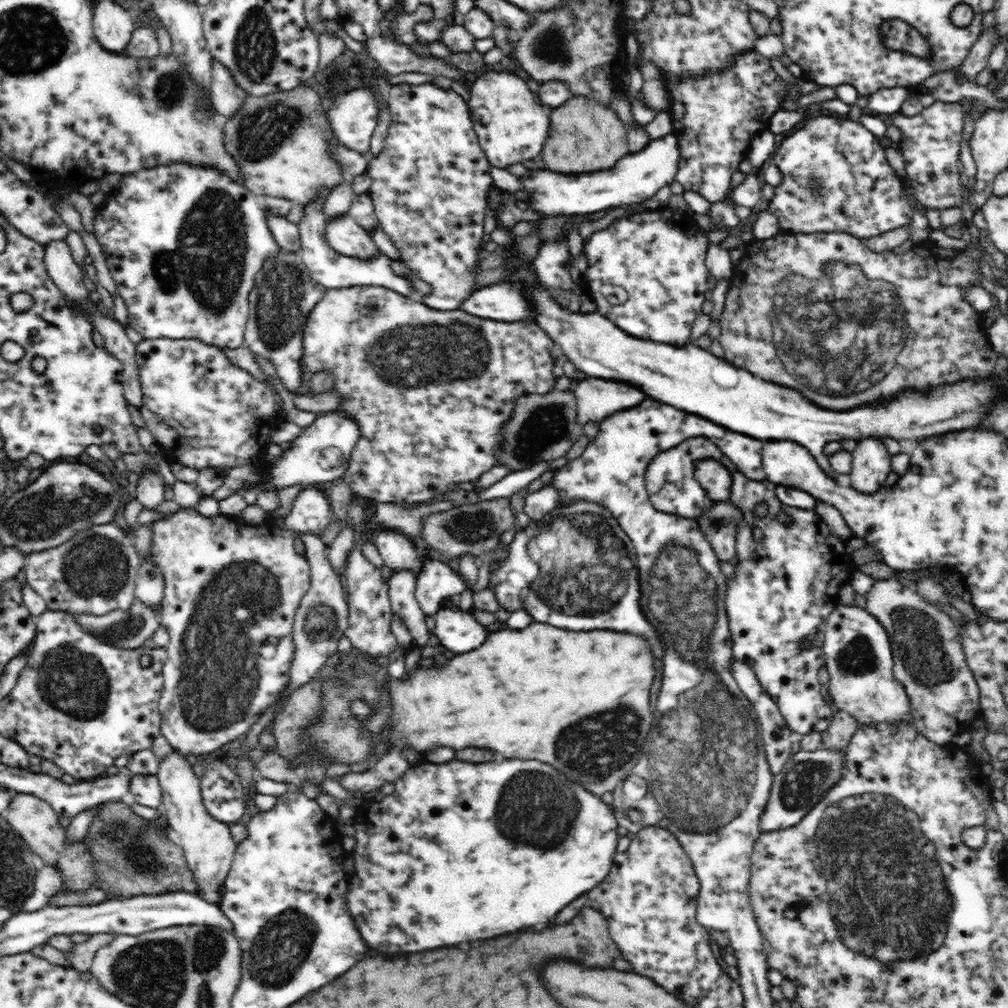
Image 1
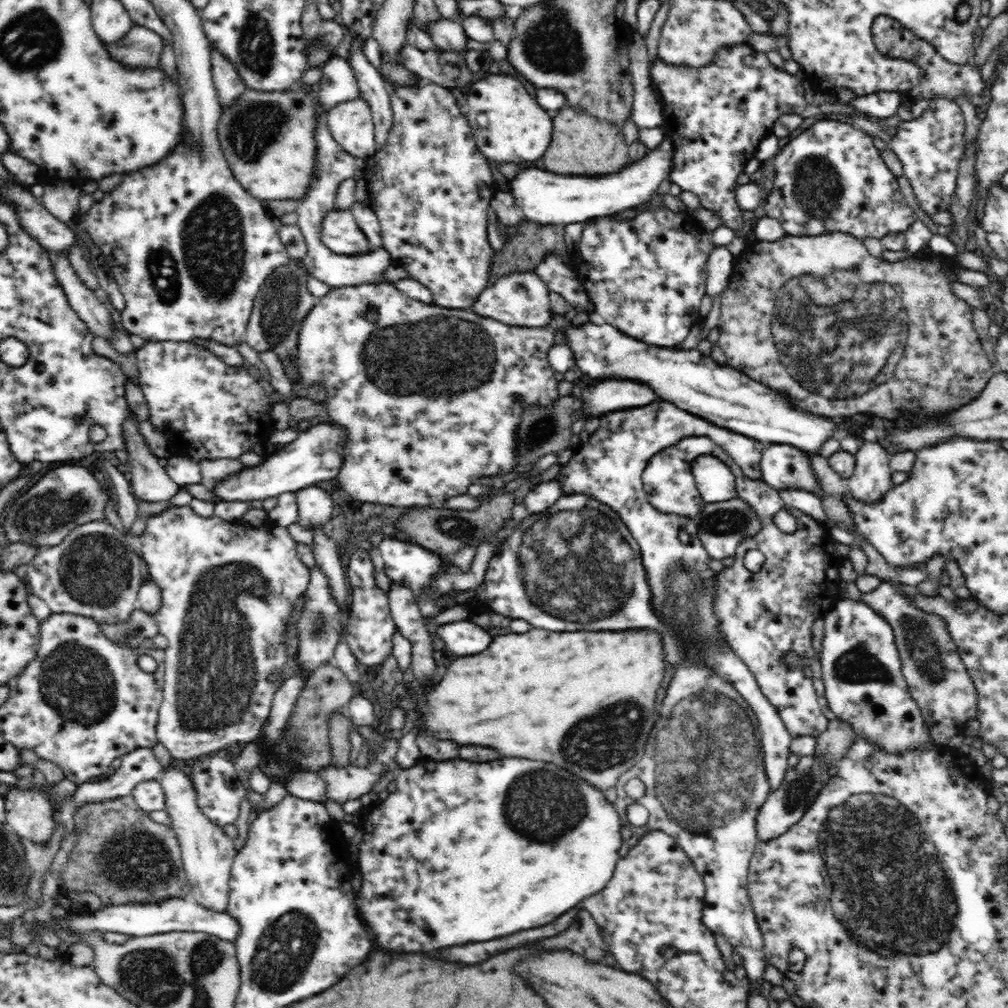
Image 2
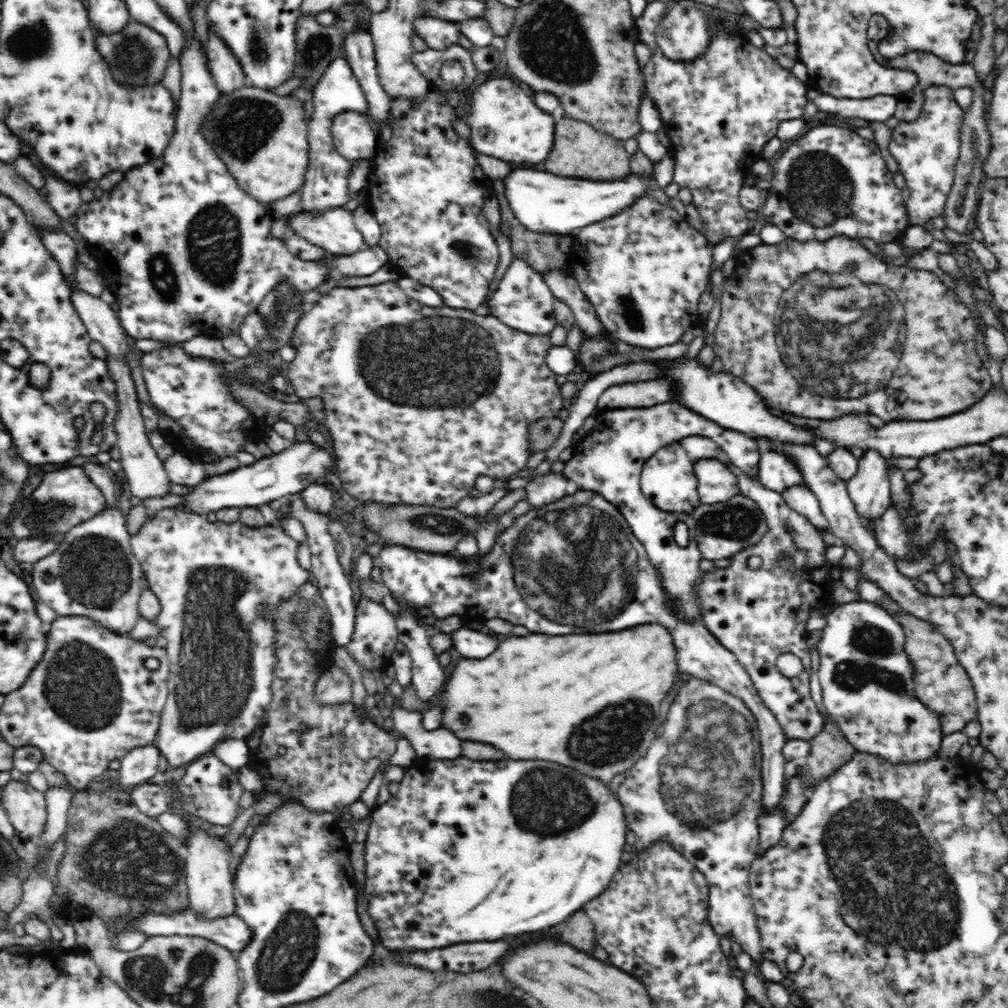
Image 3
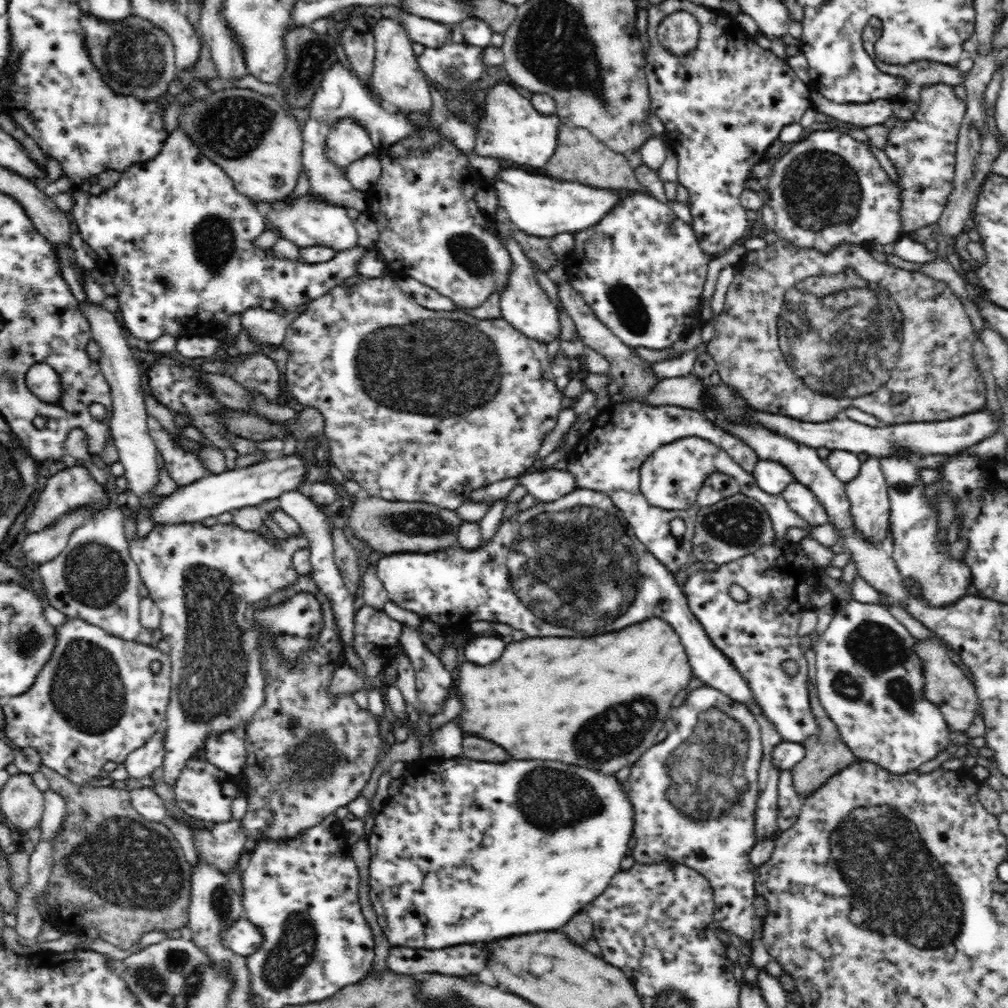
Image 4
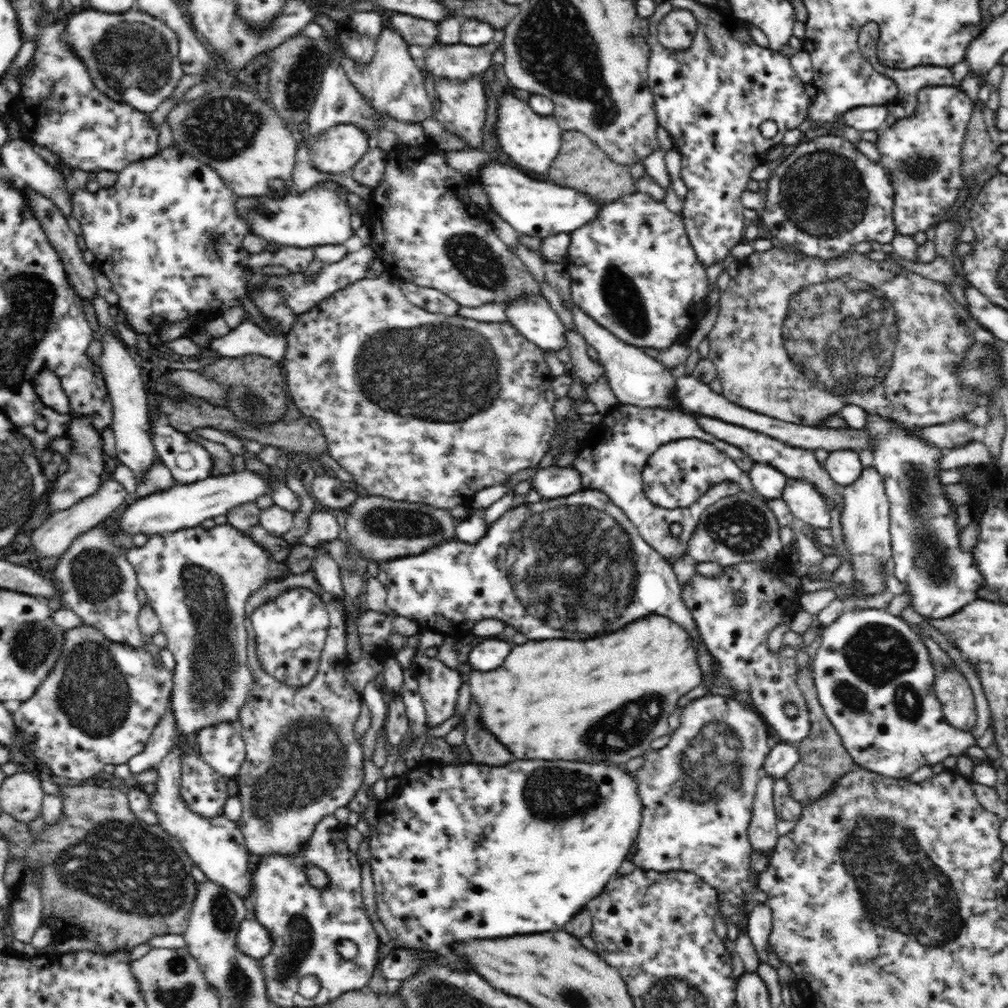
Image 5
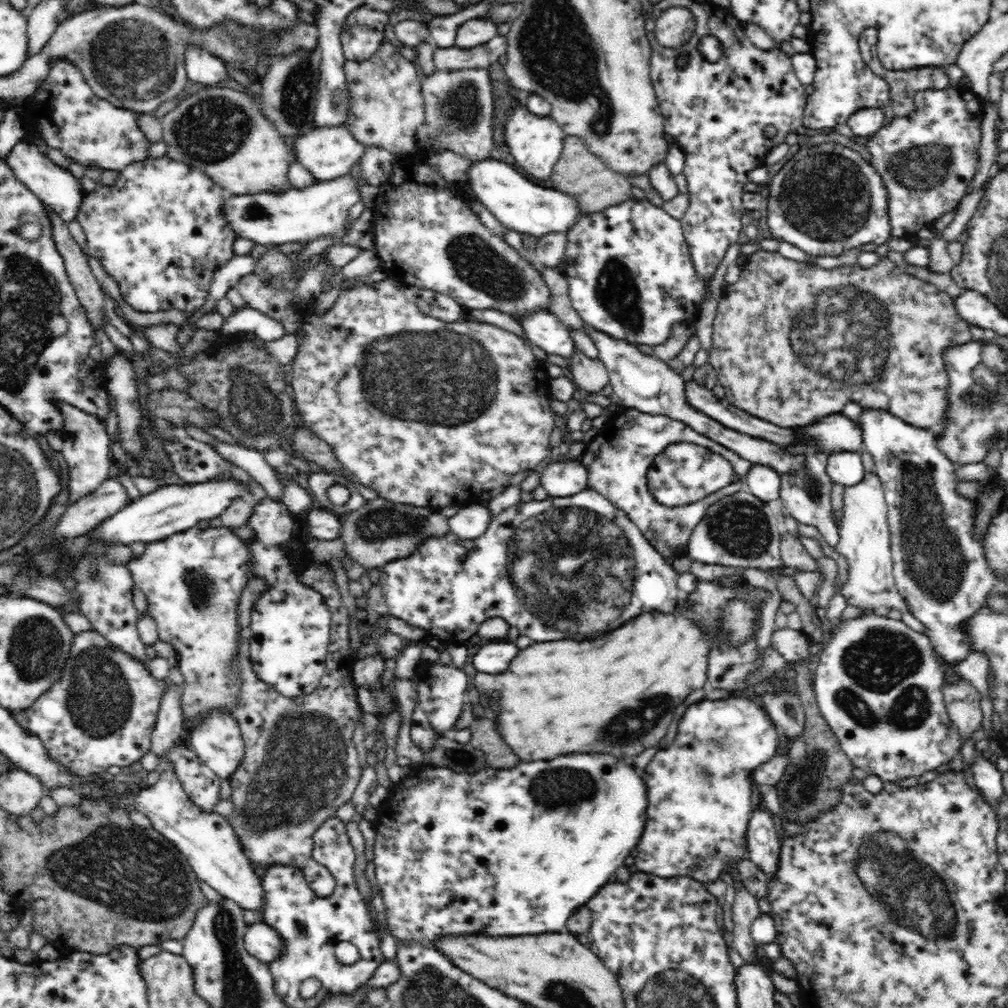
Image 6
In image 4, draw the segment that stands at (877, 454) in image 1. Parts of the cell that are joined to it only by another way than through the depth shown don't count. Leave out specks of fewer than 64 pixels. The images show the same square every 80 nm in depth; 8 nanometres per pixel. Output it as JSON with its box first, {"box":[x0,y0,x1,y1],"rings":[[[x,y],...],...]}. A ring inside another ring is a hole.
{"box":[845,456,890,545],"rings":[[[868,456],[868,459],[861,464],[858,476],[845,483],[845,491],[850,501],[849,511],[856,533],[863,540],[885,545],[886,539],[889,538],[890,503],[887,495],[888,483],[883,475],[879,457]]]}

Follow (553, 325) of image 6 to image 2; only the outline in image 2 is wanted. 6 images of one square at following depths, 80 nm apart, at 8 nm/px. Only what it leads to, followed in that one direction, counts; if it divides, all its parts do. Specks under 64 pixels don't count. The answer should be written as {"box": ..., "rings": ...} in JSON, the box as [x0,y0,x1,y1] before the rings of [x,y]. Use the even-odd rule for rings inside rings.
{"box":[471,271,554,328],"rings":[[[534,271],[510,272],[486,288],[471,310],[484,318],[498,320],[506,325],[528,328],[549,327],[554,312],[550,304],[551,292]]]}

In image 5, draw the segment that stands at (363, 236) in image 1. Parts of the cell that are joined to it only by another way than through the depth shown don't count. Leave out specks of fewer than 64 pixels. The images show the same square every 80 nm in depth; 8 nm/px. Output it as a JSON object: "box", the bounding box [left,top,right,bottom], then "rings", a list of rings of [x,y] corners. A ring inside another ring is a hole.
{"box":[235,181,354,248],"rings":[[[324,181],[304,192],[294,191],[283,197],[239,197],[235,200],[235,213],[245,218],[252,234],[276,245],[308,248],[342,244],[354,235],[346,192],[348,189],[339,183]]]}

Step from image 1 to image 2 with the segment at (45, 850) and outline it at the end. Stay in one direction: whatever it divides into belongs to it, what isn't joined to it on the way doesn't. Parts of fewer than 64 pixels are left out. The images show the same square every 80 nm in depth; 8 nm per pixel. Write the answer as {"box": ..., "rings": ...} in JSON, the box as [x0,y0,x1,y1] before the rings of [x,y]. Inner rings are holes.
{"box":[4,786,54,843],"rings":[[[13,786],[4,796],[6,825],[18,837],[45,843],[54,832],[54,810],[42,791]]]}

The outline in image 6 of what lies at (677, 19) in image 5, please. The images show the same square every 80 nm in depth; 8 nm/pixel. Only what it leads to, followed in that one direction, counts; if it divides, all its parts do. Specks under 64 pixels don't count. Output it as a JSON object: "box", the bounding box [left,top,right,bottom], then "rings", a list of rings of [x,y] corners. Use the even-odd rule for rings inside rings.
{"box":[655,7,695,48],"rings":[[[670,7],[657,18],[655,36],[668,48],[676,48],[684,44],[693,34],[695,19],[684,7]]]}

